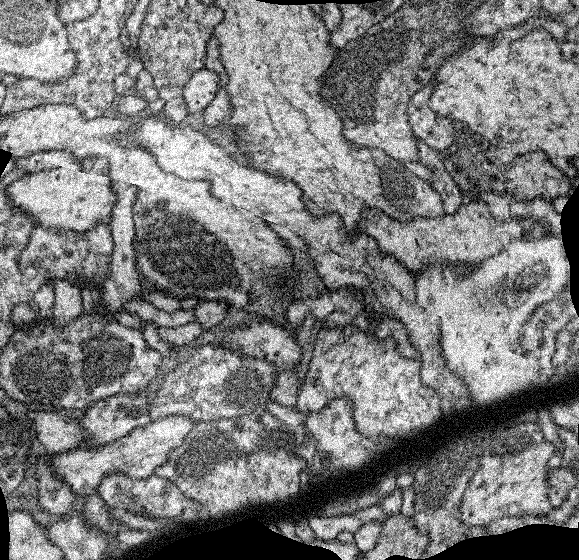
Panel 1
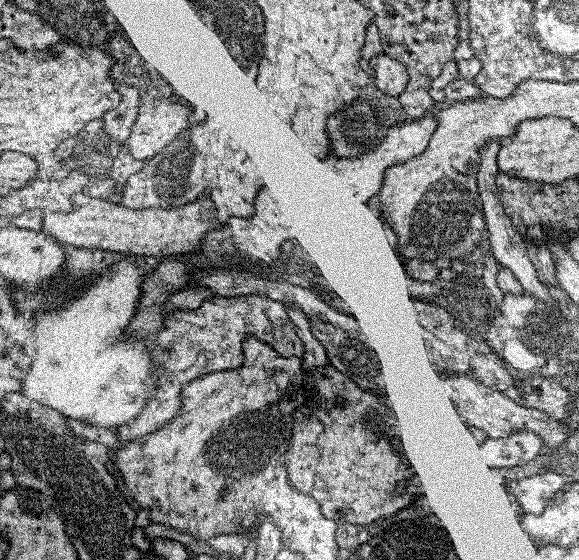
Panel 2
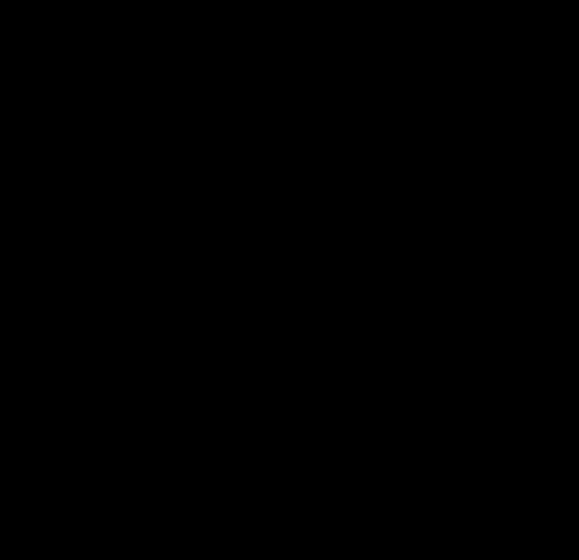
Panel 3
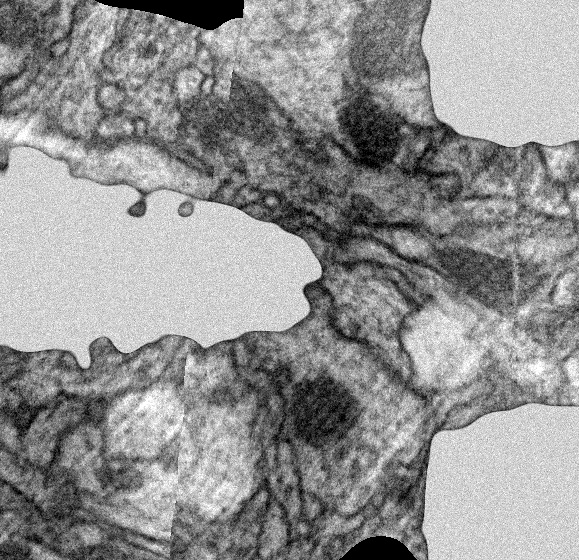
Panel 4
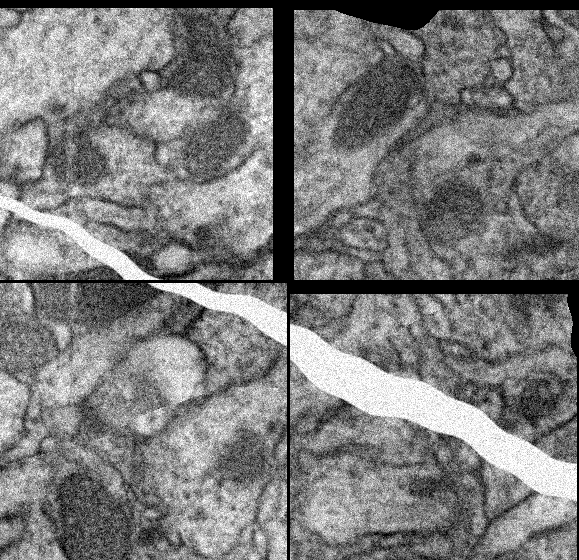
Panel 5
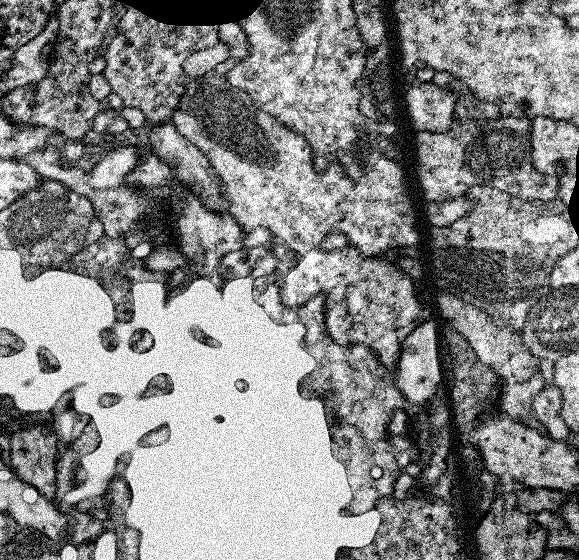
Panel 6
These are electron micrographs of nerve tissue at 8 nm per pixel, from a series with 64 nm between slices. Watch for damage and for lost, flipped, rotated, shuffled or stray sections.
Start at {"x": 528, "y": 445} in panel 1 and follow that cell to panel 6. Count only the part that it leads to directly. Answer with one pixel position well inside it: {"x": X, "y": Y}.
{"x": 507, "y": 541}

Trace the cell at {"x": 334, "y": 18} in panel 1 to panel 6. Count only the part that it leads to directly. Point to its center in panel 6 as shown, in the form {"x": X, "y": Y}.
{"x": 377, "y": 29}

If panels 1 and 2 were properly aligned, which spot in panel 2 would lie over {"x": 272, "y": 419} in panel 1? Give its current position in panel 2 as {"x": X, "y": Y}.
{"x": 325, "y": 380}

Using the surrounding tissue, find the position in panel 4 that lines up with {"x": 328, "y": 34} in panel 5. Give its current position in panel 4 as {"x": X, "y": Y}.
{"x": 274, "y": 32}

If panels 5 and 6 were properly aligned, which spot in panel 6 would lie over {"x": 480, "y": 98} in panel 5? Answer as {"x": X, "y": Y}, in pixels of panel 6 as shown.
{"x": 124, "y": 119}

